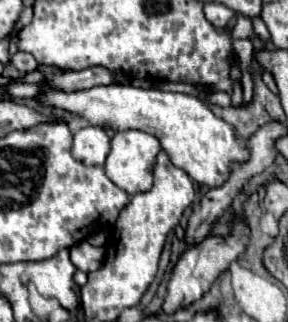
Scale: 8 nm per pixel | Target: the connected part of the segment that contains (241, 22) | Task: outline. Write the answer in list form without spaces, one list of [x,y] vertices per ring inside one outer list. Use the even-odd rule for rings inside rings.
[[[236,16],[236,18],[238,20],[236,20],[232,36],[234,38],[250,38],[252,36],[252,22],[246,16]]]

